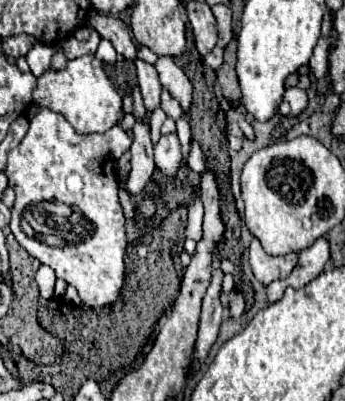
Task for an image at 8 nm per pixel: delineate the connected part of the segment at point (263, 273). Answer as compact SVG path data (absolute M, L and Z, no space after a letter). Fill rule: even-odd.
M252 239L250 243L250 265L252 265L252 273L254 277L264 283L270 285L276 279L284 279L292 273L292 269L298 263L298 255L296 253L288 253L282 257L272 257L268 255L258 239Z

